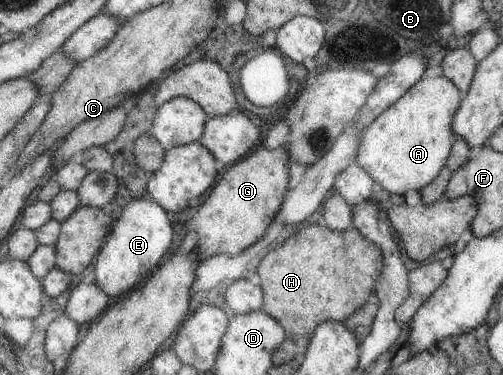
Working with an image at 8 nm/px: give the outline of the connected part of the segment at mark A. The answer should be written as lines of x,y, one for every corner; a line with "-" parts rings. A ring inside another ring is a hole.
443,75
430,78
423,76
362,130
353,164
361,167
375,183
391,194
403,195
405,190
421,190
439,174
449,156
449,148
456,139
451,132
451,120
462,97
459,89

